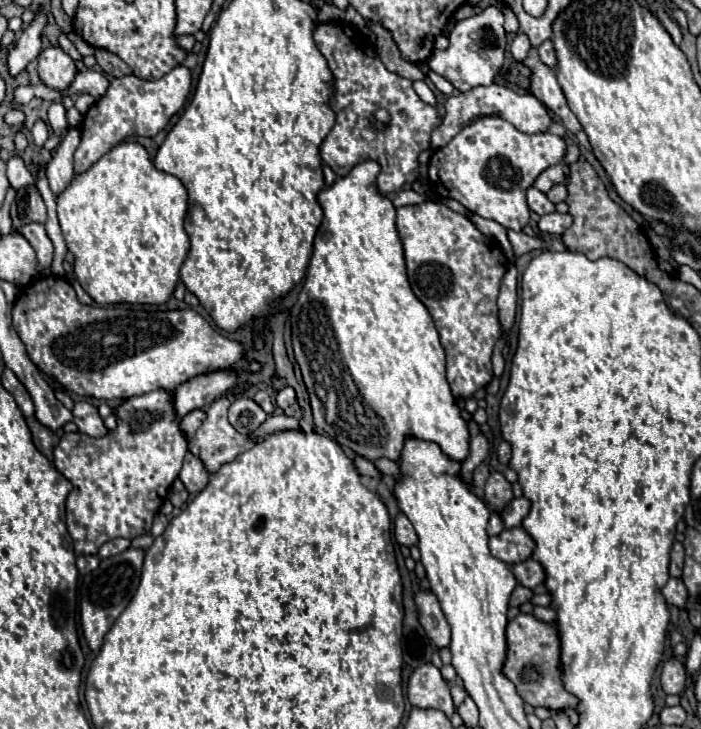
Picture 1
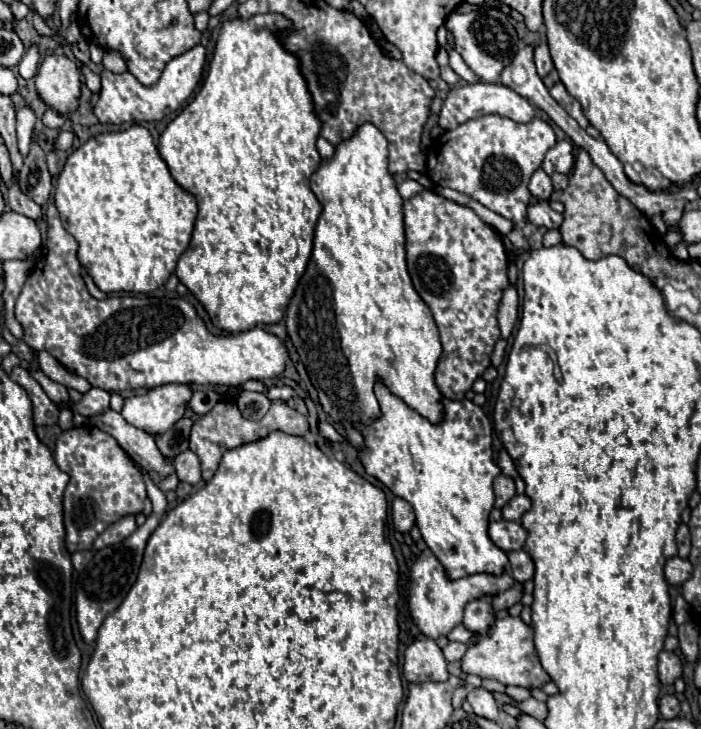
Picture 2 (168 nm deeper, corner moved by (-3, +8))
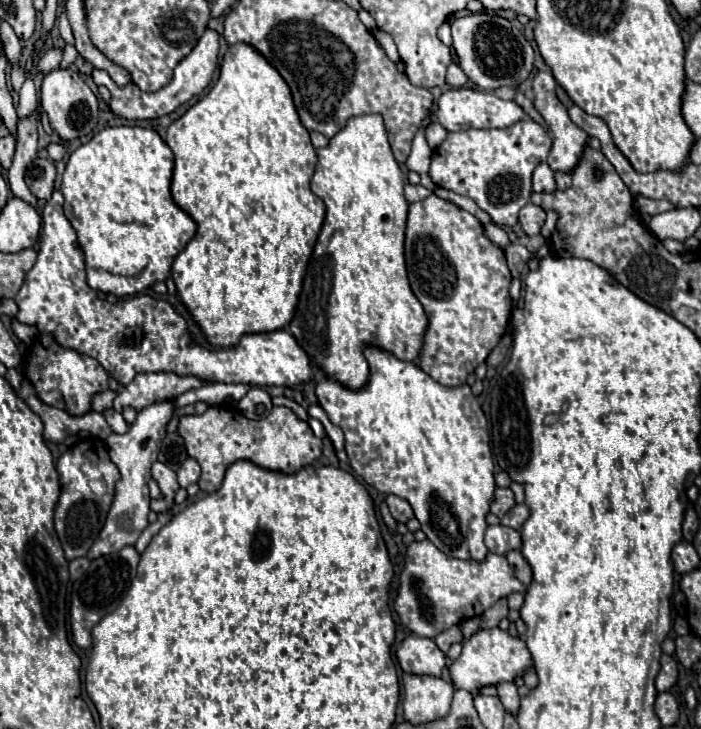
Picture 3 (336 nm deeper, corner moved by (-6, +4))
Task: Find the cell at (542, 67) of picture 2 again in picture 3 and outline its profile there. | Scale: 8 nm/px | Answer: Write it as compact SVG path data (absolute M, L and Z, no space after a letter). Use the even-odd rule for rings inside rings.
M541 70L541 72L537 72L535 74L535 80L533 80L533 94L535 94L535 108L543 114L543 118L545 118L545 122L549 124L549 130L553 132L553 148L551 148L551 154L549 154L549 160L547 160L547 164L549 164L549 168L553 170L553 172L571 172L575 166L577 166L577 162L579 162L579 158L581 158L581 152L583 152L583 148L587 146L587 134L583 132L583 130L579 130L579 126L575 126L573 122L571 122L571 118L569 118L569 114L567 114L567 108L557 100L557 96L555 96L555 78L553 78L553 74L551 74L551 70Z

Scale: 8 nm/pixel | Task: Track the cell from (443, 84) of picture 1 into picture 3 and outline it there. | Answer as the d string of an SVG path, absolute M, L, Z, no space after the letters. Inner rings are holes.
M455 62L449 64L449 70L447 70L447 84L453 86L453 88L461 88L461 86L467 84L465 72L463 72Z

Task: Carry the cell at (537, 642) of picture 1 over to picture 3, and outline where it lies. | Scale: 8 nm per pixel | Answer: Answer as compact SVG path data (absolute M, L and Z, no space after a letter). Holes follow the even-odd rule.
M489 628L489 630L475 632L463 644L461 656L451 664L451 678L455 688L473 692L473 688L479 690L489 684L495 686L501 682L513 682L517 676L523 676L531 668L533 668L533 658L521 638L515 638L501 628Z

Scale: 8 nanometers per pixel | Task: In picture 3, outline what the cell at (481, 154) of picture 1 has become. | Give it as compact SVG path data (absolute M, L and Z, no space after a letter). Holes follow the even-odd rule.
M531 118L503 130L469 128L449 132L445 142L433 152L429 176L435 186L473 198L495 224L515 226L519 222L521 208L531 200L533 170L547 160L551 144L549 132Z

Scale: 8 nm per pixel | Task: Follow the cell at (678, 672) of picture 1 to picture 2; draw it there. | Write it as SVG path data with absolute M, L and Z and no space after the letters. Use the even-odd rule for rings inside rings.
M668 650L660 652L658 676L662 684L674 684L674 680L682 676L682 662L674 652L668 652Z

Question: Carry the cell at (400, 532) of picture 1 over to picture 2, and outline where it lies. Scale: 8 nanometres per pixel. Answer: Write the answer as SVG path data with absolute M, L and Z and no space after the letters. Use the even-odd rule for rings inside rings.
M394 498L394 502L392 502L392 520L394 520L394 526L400 532L408 532L414 526L412 506L402 498Z

